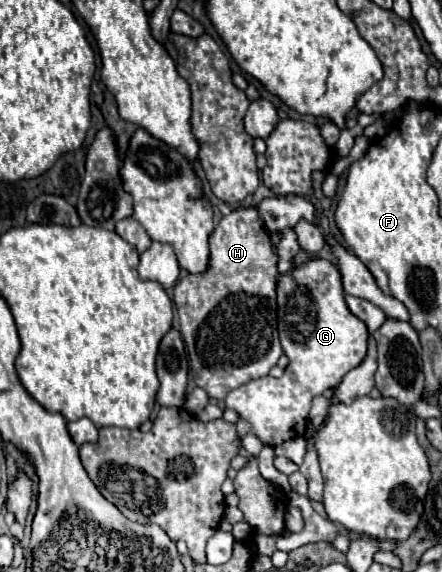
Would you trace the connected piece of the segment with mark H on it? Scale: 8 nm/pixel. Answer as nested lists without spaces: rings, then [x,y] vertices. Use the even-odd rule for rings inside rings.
[[[254,207],[234,209],[230,215],[222,217],[210,235],[210,267],[202,273],[190,273],[178,279],[174,287],[174,305],[180,317],[180,333],[186,343],[194,383],[202,387],[210,399],[222,401],[228,391],[252,379],[266,377],[282,355],[276,331],[276,265],[278,255],[258,211]]]

